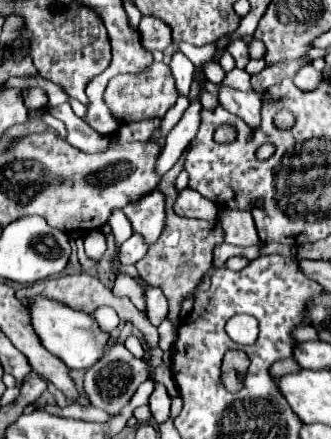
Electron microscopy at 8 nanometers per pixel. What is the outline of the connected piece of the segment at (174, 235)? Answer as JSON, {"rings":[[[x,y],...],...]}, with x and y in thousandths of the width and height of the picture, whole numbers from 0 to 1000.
{"rings":[[[559,337],[538,369],[526,374],[526,383],[471,424],[471,433],[489,437],[495,451],[502,451],[502,501],[526,501],[526,506],[508,506],[508,515],[495,519],[489,538],[477,542],[477,551],[465,551],[447,565],[441,583],[423,597],[411,597],[417,629],[447,651],[471,651],[471,656],[483,656],[502,670],[502,679],[514,688],[508,729],[526,738],[526,752],[544,738],[544,724],[538,724],[544,688],[598,651],[610,629],[622,620],[634,620],[634,610],[640,610],[640,565],[671,551],[671,519],[665,519],[659,501],[568,501],[568,497],[544,497],[544,492],[532,492],[520,483],[520,465],[532,456],[526,410],[556,385],[562,342],[565,337]]]}

